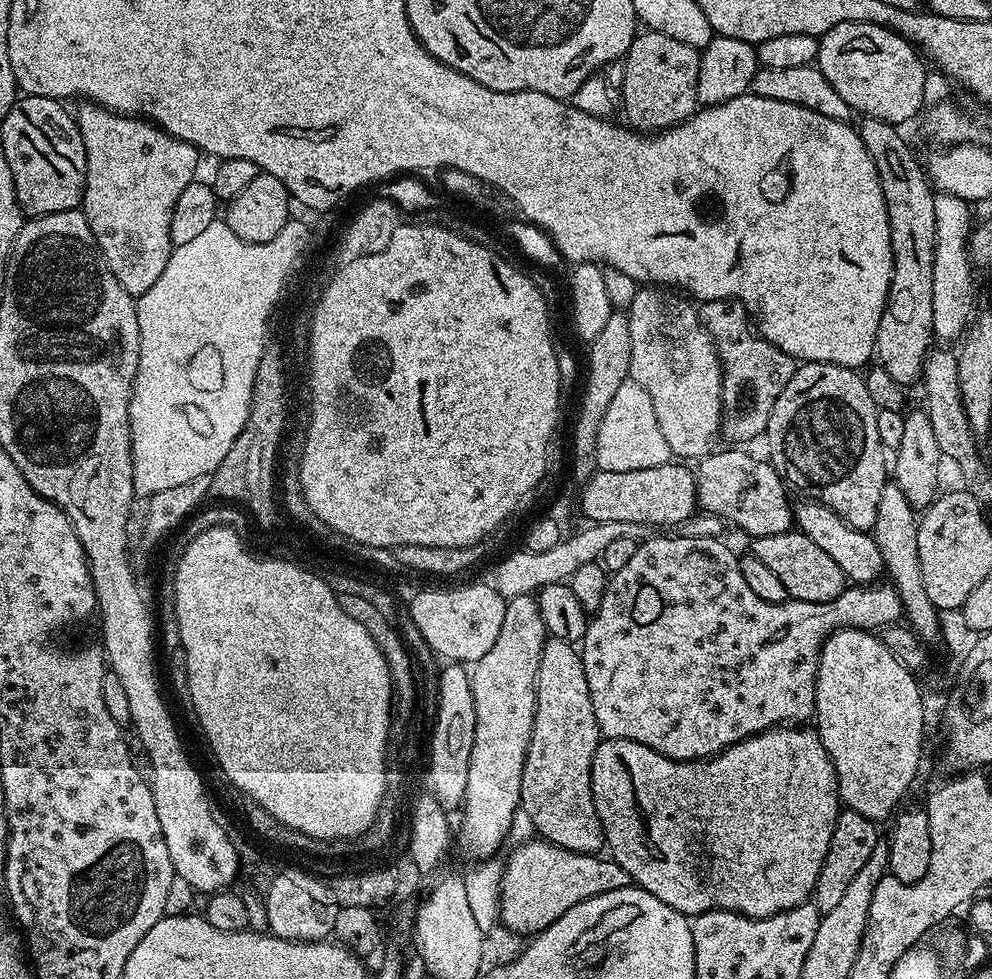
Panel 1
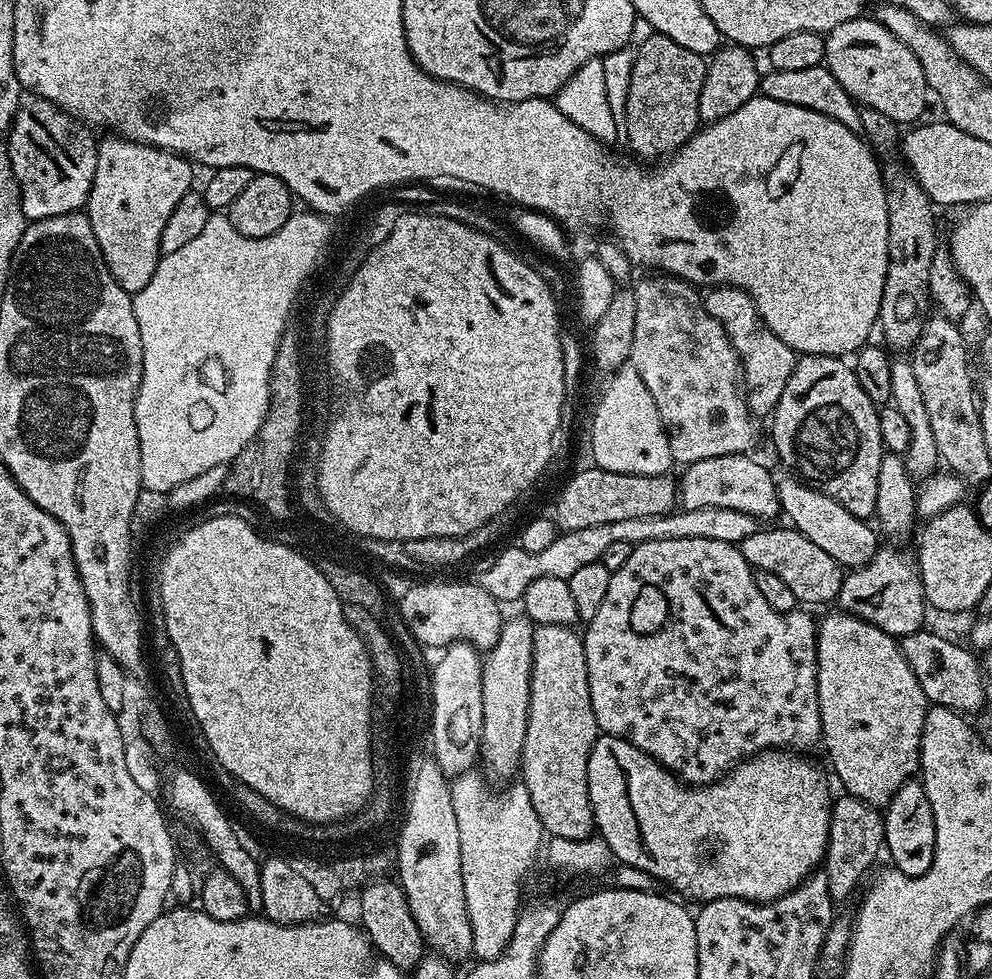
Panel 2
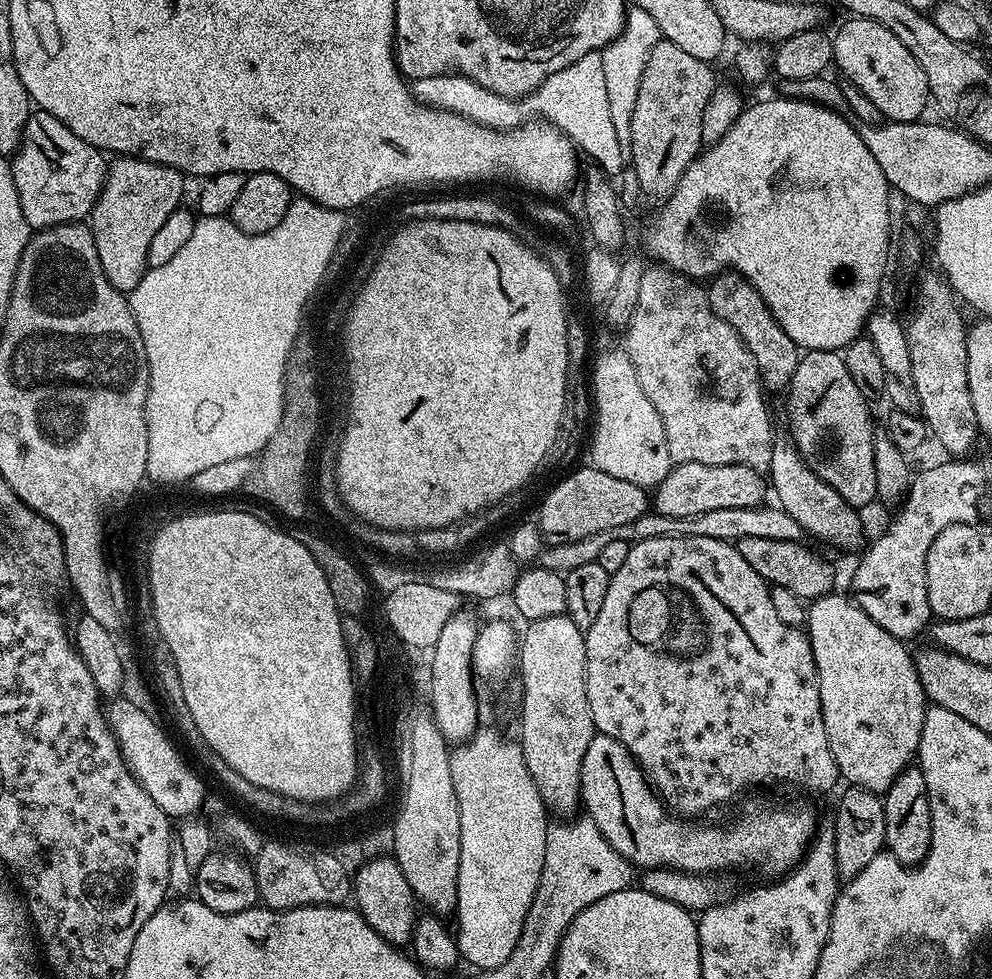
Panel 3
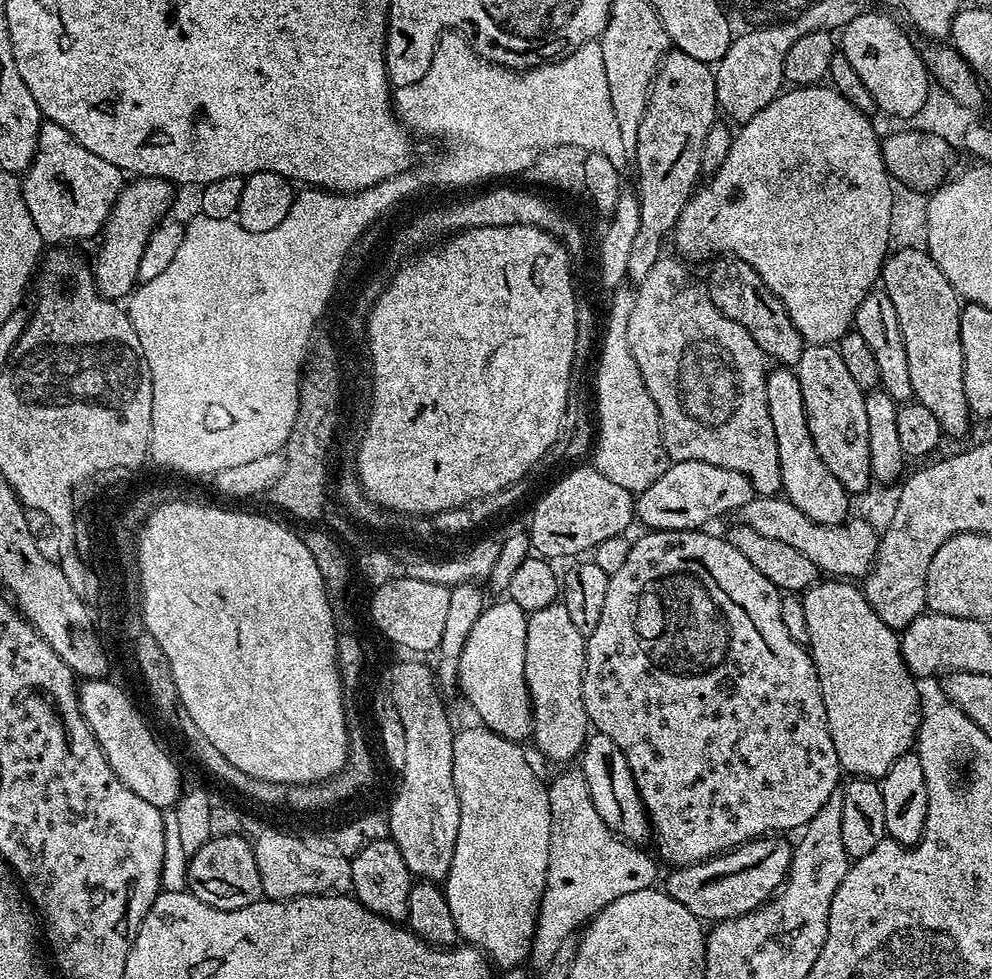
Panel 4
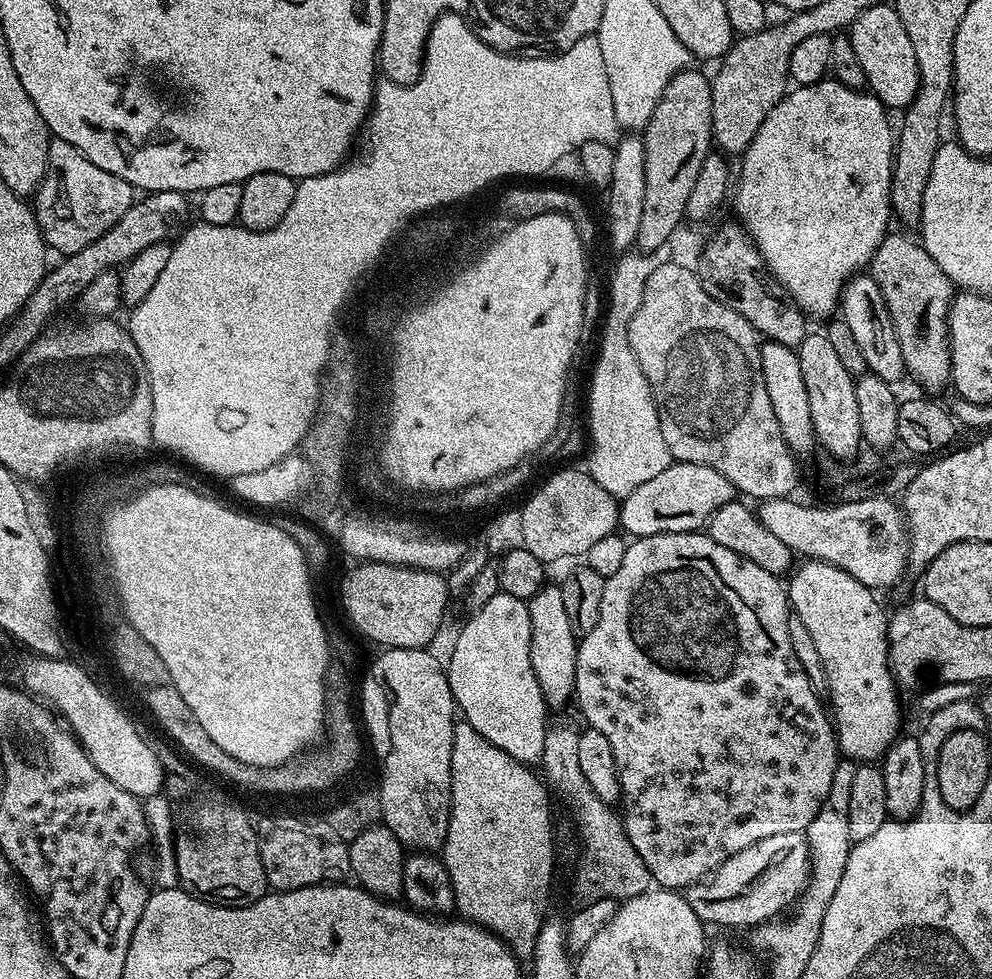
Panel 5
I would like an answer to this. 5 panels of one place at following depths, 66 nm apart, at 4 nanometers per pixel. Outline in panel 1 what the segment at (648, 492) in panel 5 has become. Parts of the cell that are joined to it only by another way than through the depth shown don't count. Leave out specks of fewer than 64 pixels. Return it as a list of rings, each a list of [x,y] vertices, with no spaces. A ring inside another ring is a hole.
[[[728,446],[725,452],[713,451],[695,465],[696,501],[699,507],[725,521],[733,520],[752,538],[789,531],[794,524],[794,504],[788,501],[789,489],[782,477],[767,459],[759,460],[736,448],[739,447]]]

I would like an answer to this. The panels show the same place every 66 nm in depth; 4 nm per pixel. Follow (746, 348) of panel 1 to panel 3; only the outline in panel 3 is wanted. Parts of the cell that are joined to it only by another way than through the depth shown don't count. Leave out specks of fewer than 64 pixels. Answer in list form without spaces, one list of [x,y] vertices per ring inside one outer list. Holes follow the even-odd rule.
[[[731,270],[711,277],[706,291],[714,314],[718,314],[718,318],[722,318],[722,322],[734,326],[734,330],[742,338],[742,342],[746,342],[748,349],[755,354],[756,365],[765,389],[787,389],[788,383],[794,378],[794,370],[798,370],[802,352],[792,341],[790,334],[786,334],[786,330],[782,330],[782,326],[766,306],[762,294],[758,294],[758,290],[754,290],[754,286],[750,286],[747,278]]]

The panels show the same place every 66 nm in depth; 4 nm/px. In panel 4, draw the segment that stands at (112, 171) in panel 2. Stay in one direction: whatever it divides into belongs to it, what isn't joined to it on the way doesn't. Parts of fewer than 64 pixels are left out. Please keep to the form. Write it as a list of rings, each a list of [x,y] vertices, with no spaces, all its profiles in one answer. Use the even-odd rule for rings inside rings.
[[[141,176],[125,183],[120,197],[108,215],[99,237],[100,249],[94,260],[96,289],[108,300],[117,302],[131,297],[138,284],[138,262],[142,262],[142,250],[146,250],[146,242],[150,234],[160,225],[161,220],[169,215],[168,207],[172,204],[174,185],[170,180]]]

